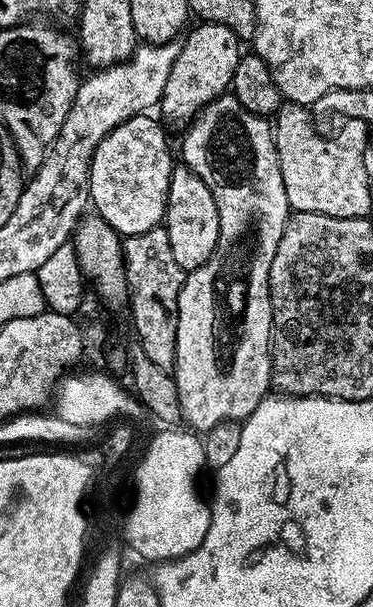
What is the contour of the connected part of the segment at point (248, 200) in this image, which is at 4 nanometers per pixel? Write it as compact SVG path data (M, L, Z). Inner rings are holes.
M227 91L215 101L209 101L194 114L189 125L185 126L182 137L181 160L208 186L212 191L212 199L216 199L216 211L220 215L220 235L216 243L216 251L198 269L189 270L186 274L186 282L182 284L180 299L178 300L178 318L176 319L176 353L174 355L174 368L172 376L178 392L179 407L182 408L185 422L189 422L189 428L194 431L205 431L224 423L225 421L246 420L256 411L263 399L271 392L270 372L272 371L272 359L270 358L270 338L274 331L274 316L272 315L272 303L270 302L270 272L272 271L272 255L276 255L276 243L280 243L280 235L284 235L286 220L292 212L288 203L288 195L284 191L284 175L280 175L280 159L276 155L274 146L274 131L271 122L267 118L256 115L240 103L240 99L234 97L233 92Z

